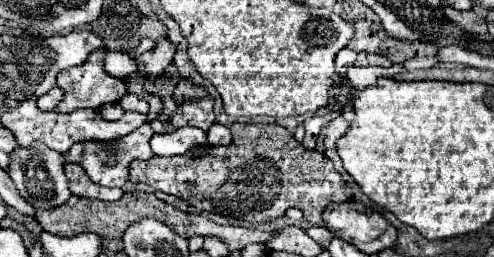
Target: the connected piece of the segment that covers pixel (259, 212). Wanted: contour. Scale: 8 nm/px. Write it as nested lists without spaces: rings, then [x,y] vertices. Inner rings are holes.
[[[233,124],[231,126],[233,142],[229,146],[203,146],[189,150],[183,156],[153,156],[149,160],[137,160],[131,164],[129,180],[131,182],[145,182],[161,192],[175,194],[189,202],[191,206],[215,212],[231,218],[239,218],[251,224],[259,222],[271,222],[281,218],[289,208],[299,208],[305,214],[305,220],[313,226],[323,226],[321,214],[327,204],[331,202],[347,202],[351,200],[353,192],[343,182],[341,174],[333,168],[333,162],[317,152],[307,150],[303,144],[299,144],[289,130],[277,124]]]

